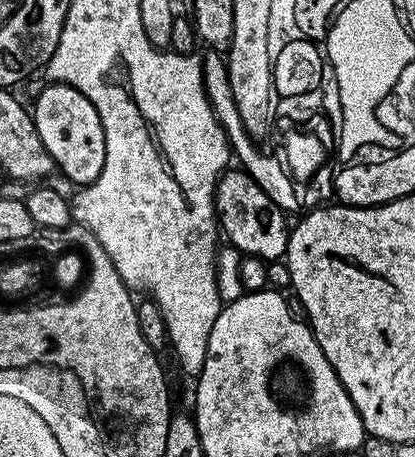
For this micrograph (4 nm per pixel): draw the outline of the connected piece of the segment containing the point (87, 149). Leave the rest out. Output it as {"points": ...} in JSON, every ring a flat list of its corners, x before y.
{"points":[[61,82,45,87,36,98,36,107,33,105,30,110,38,136,46,152,50,152,57,171,61,170,70,181,77,182,77,187,89,186,102,172,102,164,106,160,108,142,102,132,102,120,94,104,90,104,78,88,70,88]]}

